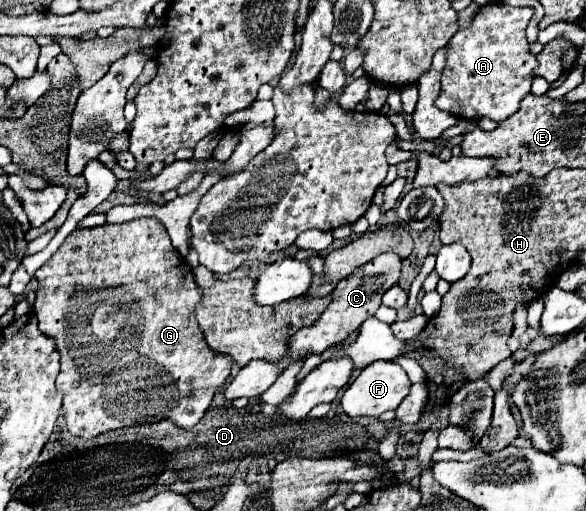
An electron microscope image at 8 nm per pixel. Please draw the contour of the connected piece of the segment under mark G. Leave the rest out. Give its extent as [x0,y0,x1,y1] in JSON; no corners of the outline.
[35,218,231,438]

